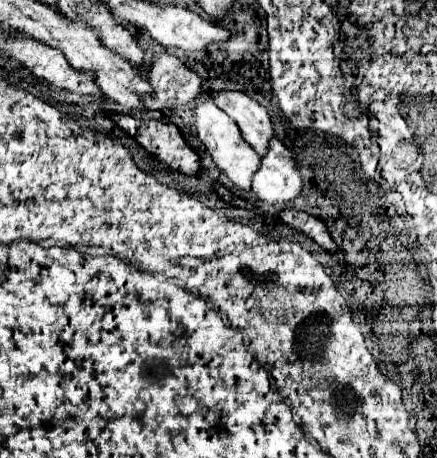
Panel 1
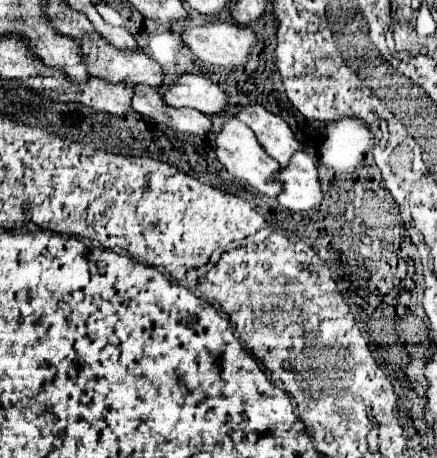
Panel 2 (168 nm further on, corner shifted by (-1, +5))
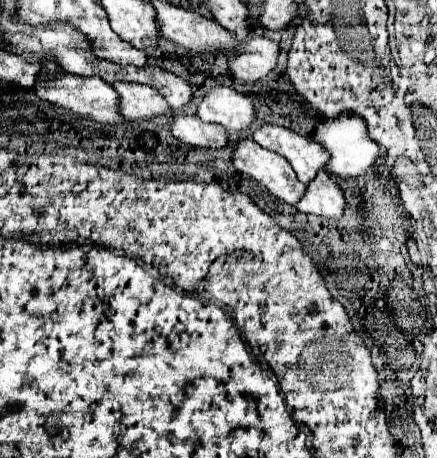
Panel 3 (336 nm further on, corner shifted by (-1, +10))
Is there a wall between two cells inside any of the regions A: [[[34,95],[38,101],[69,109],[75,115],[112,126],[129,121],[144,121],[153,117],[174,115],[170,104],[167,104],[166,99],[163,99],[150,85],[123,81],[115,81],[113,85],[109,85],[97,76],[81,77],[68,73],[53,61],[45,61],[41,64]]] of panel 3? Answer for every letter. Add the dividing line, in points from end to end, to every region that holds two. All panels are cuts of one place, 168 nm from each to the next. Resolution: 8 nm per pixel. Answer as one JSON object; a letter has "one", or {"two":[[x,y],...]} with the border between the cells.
{"A":{"two":[[113,85],[113,89],[118,95],[118,111],[127,121]]}}

